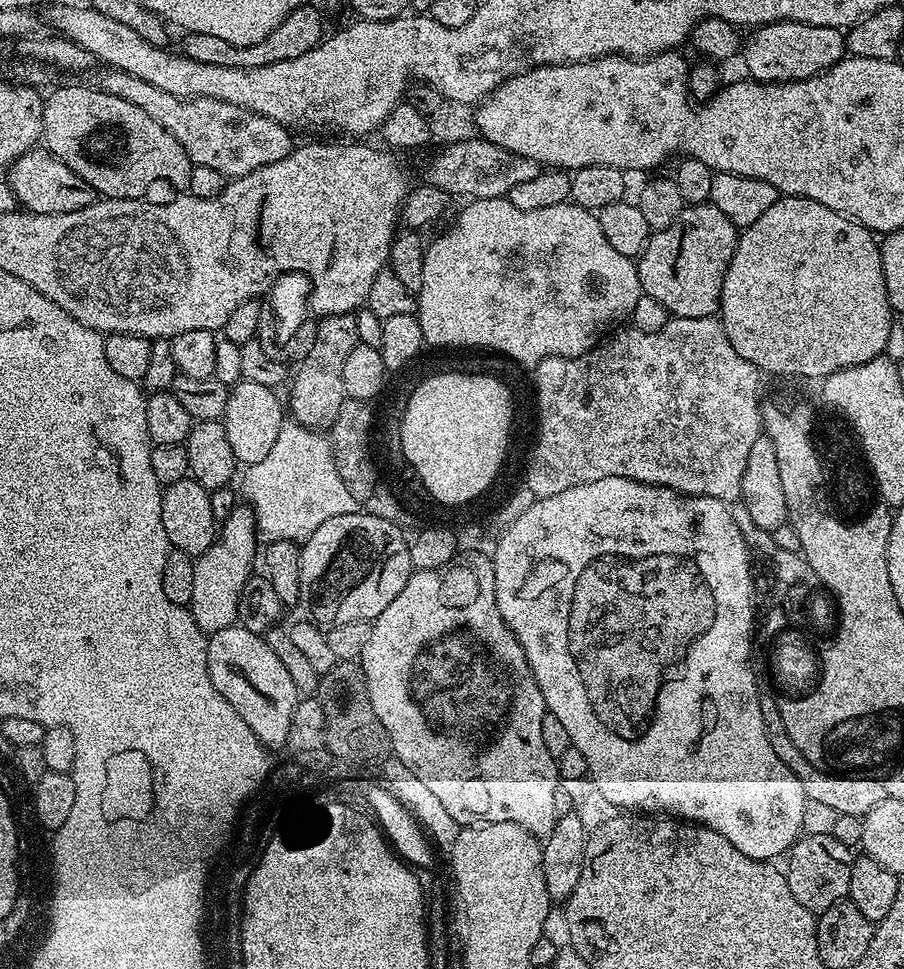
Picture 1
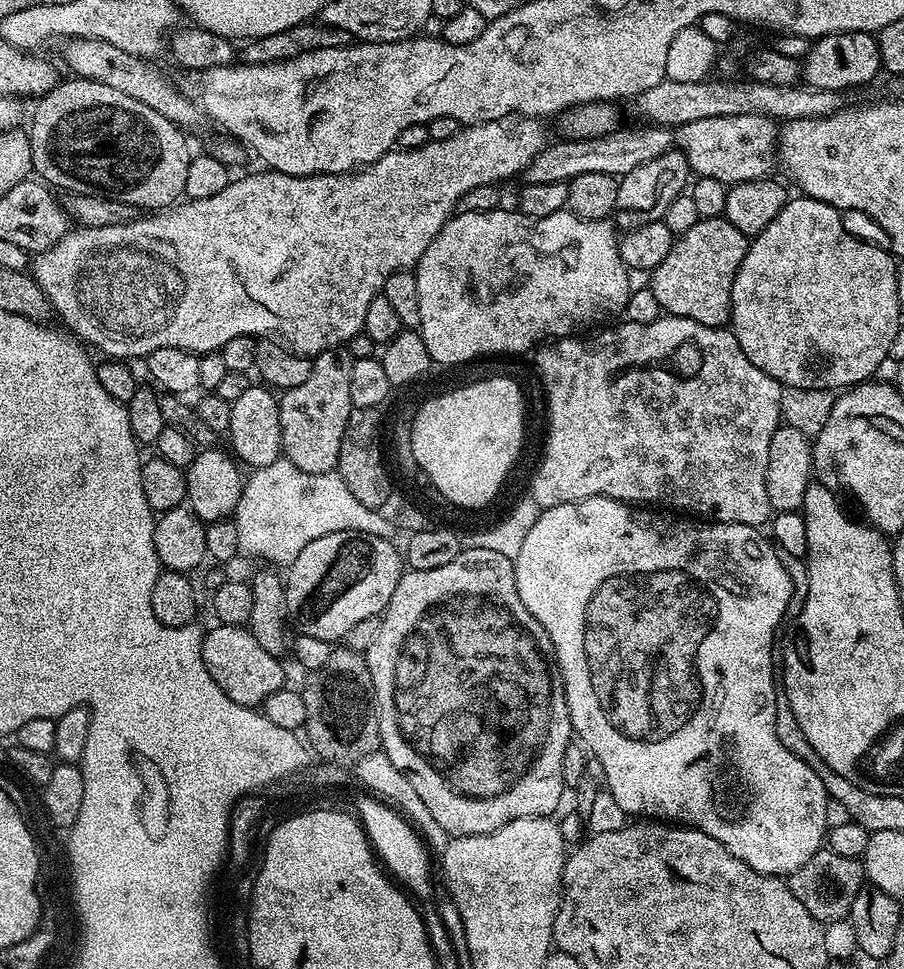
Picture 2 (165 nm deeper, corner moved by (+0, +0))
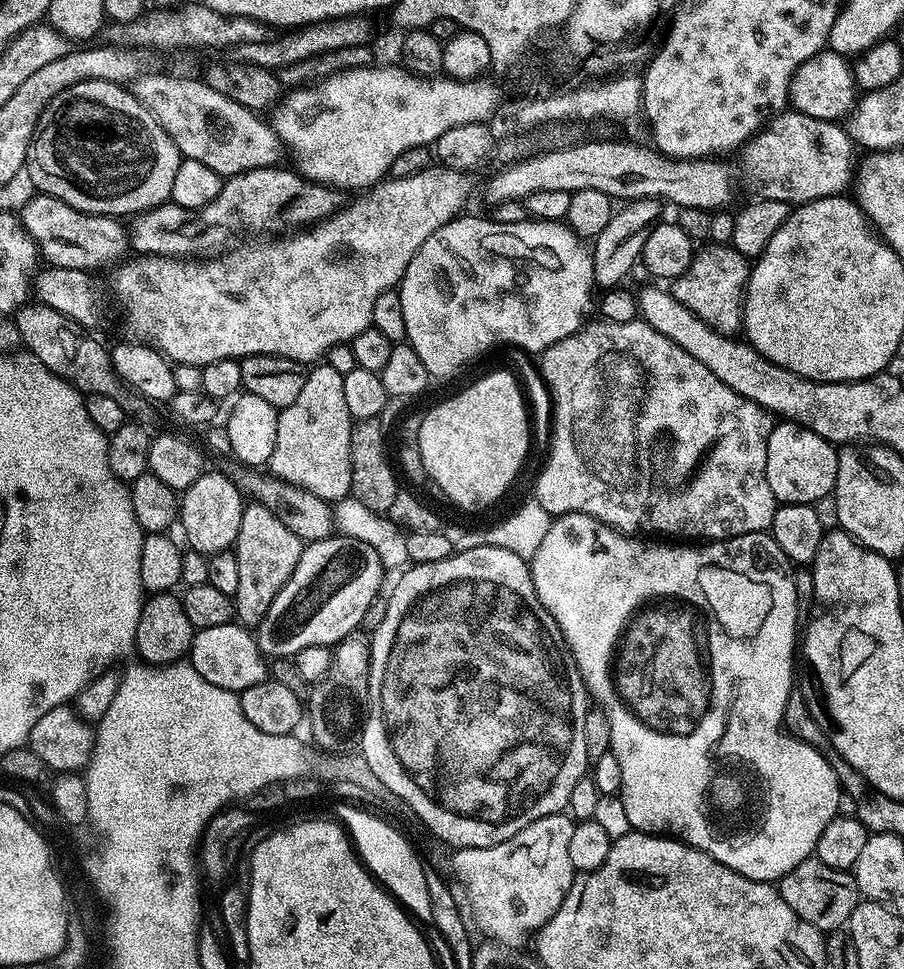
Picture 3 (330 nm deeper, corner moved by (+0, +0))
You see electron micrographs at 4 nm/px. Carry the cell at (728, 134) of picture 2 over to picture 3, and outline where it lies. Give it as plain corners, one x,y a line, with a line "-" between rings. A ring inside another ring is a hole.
785,110
773,115
739,149
740,180
749,197
777,200
790,206
838,196
854,178
854,145
839,123

